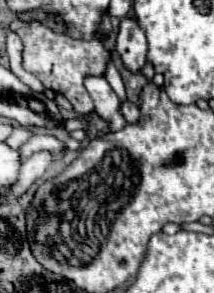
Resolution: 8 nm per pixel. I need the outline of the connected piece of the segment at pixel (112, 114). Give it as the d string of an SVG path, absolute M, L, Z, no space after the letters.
M88 76L84 80L86 90L90 92L94 104L96 104L96 114L108 122L108 128L112 132L122 130L126 126L126 120L120 112L120 100L114 94L114 90L110 88L110 84L106 82L106 78L96 78L96 76Z

